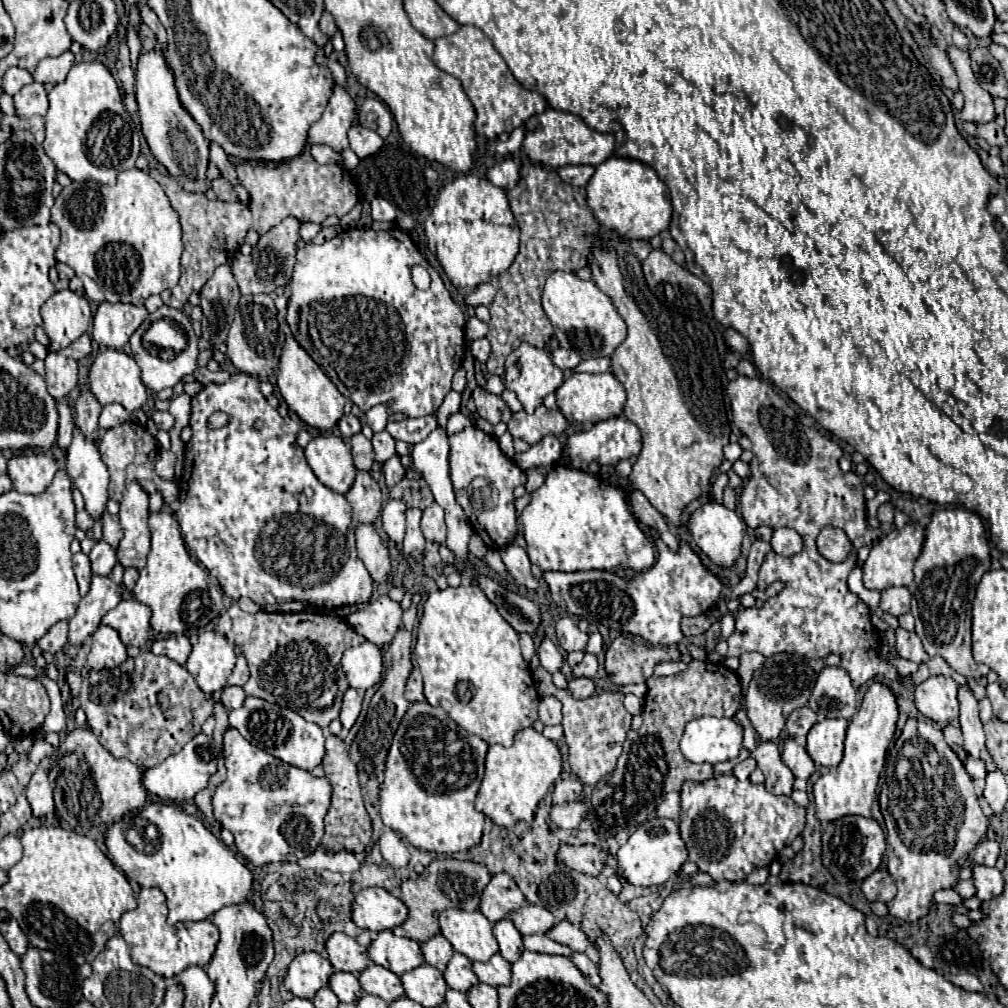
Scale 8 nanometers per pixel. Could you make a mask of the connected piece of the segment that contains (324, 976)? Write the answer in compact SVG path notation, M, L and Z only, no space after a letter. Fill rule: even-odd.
M299 953L289 963L283 985L295 997L313 999L313 995L321 987L327 987L331 973L333 973L333 967L327 957L323 957L319 953Z

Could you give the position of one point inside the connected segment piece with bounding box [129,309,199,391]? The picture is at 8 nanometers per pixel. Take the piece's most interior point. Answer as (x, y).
(157, 374)

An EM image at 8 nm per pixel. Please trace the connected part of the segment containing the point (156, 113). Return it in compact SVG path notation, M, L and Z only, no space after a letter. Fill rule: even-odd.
M141 51L135 71L135 95L139 103L141 129L153 157L175 177L205 179L205 169L209 163L209 141L205 141L201 127L179 101L173 71L157 51Z

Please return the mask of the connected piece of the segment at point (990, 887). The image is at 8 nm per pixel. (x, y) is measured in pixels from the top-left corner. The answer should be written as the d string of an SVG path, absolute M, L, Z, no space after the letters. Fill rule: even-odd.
M973 865L973 881L977 887L977 897L987 901L995 899L1003 893L1003 875L995 867L983 867L983 865Z

